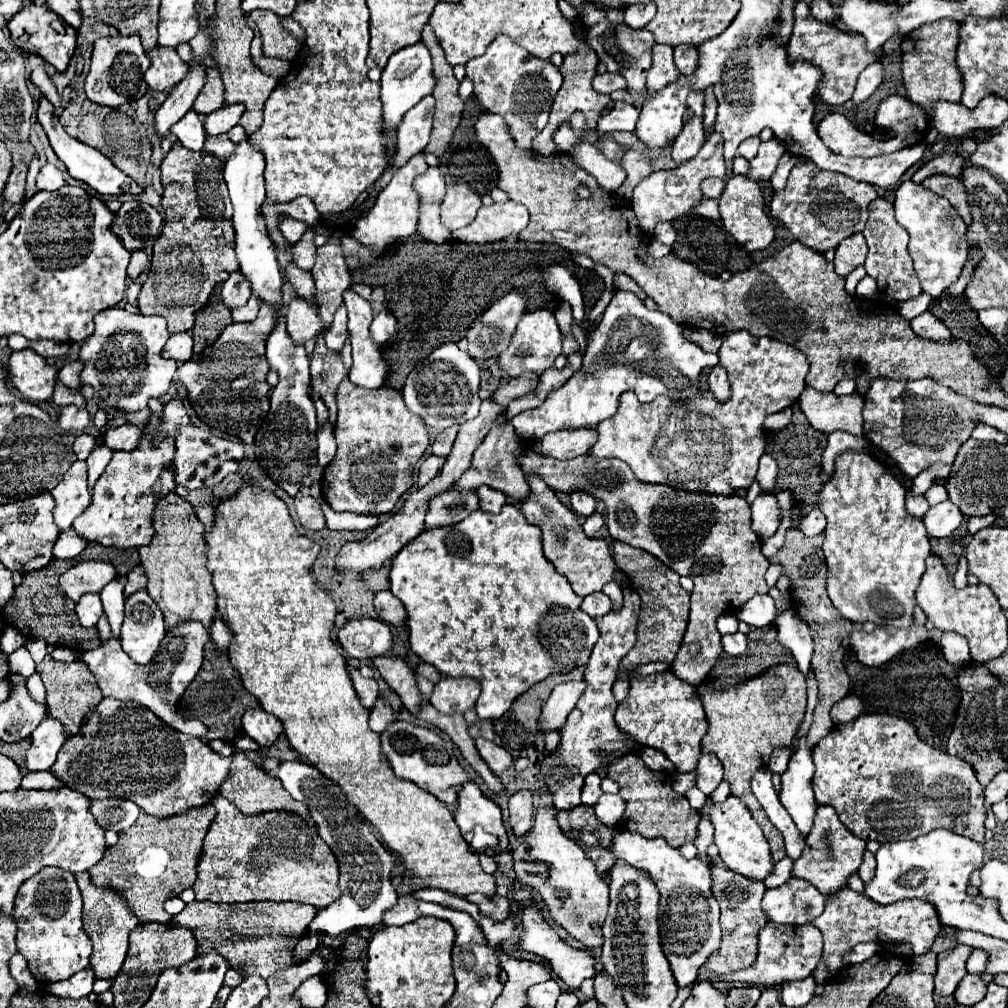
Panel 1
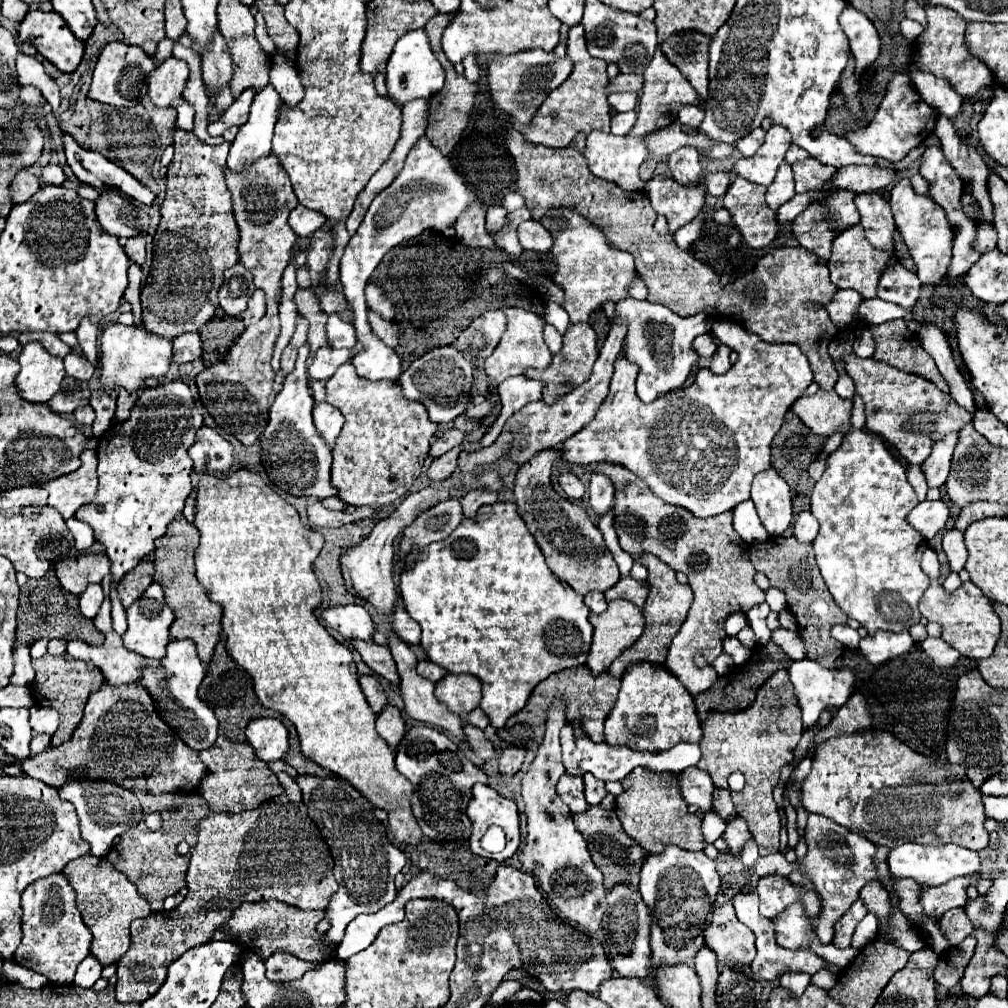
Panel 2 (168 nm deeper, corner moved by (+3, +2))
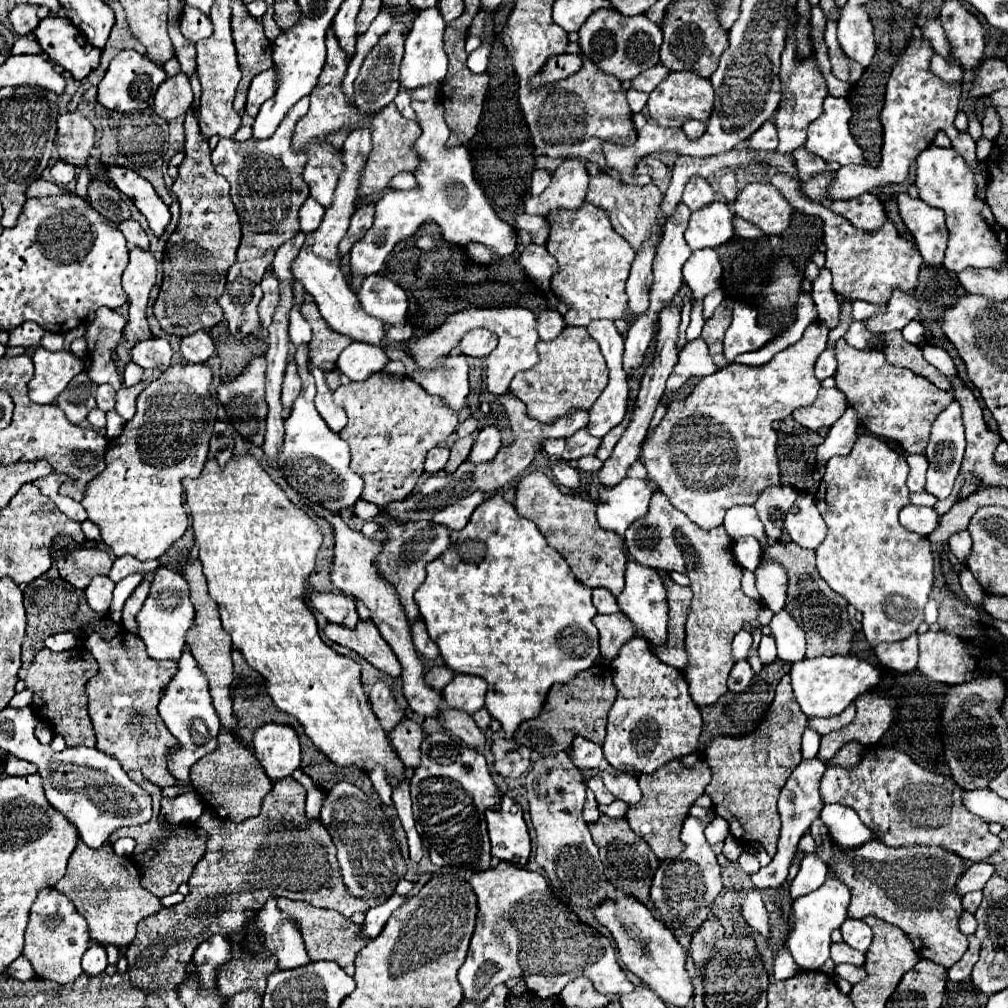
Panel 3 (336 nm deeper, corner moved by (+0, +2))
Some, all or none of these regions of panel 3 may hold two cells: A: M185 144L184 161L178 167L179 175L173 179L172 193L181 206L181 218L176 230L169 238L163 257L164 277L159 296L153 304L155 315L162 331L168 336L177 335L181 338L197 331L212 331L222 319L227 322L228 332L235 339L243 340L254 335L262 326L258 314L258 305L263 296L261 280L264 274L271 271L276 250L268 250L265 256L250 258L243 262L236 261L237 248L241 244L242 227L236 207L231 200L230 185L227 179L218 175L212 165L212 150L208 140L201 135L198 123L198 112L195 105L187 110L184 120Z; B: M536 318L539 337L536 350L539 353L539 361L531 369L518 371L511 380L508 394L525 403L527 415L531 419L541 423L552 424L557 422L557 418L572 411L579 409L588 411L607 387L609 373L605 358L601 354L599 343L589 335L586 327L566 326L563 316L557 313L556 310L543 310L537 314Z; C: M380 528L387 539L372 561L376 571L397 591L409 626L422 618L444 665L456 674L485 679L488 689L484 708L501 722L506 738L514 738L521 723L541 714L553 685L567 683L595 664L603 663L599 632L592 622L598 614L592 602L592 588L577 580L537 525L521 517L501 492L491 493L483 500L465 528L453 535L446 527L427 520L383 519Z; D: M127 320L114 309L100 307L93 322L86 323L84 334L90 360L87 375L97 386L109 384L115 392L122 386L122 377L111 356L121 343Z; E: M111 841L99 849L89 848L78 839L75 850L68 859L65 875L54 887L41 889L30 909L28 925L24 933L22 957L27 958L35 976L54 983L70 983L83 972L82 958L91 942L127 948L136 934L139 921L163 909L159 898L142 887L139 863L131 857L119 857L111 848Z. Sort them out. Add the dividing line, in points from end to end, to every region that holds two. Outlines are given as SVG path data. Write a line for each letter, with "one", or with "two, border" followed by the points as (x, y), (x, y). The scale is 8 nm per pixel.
A: two, border (235, 259), (228, 267), (223, 291), (217, 299), (217, 304), (222, 310), (224, 318)
B: two, border (565, 325), (556, 337), (550, 340), (539, 340)
C: two, border (452, 535), (448, 546), (425, 567), (425, 578), (413, 595), (420, 617)
D: one
E: two, border (54, 887), (70, 900), (84, 918), (92, 940)

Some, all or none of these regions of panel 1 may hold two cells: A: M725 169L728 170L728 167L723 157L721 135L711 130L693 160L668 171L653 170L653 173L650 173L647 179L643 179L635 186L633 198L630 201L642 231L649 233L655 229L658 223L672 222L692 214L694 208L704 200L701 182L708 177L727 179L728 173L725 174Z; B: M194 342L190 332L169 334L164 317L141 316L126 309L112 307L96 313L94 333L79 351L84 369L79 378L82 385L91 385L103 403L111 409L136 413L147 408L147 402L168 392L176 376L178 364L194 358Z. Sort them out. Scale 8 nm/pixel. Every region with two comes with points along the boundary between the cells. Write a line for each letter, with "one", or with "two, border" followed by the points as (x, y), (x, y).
A: one
B: two, border (171, 334), (162, 348), (161, 355), (174, 359), (178, 363)

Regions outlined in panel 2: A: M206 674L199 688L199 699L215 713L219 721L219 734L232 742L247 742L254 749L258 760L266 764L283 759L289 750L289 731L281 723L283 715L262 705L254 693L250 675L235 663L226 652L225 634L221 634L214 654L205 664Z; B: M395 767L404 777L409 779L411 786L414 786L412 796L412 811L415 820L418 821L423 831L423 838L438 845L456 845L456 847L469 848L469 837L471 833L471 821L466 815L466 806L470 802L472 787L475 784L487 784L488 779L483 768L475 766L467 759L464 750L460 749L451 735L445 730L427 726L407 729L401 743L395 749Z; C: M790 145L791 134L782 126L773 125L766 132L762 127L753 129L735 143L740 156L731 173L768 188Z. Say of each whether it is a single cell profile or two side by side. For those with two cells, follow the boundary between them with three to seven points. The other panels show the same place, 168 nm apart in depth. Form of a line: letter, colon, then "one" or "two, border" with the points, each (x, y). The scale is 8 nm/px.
A: two, border (279, 720), (276, 717), (253, 718), (244, 729), (247, 741)
B: one
C: two, border (765, 132), (763, 142), (750, 156), (740, 156)

